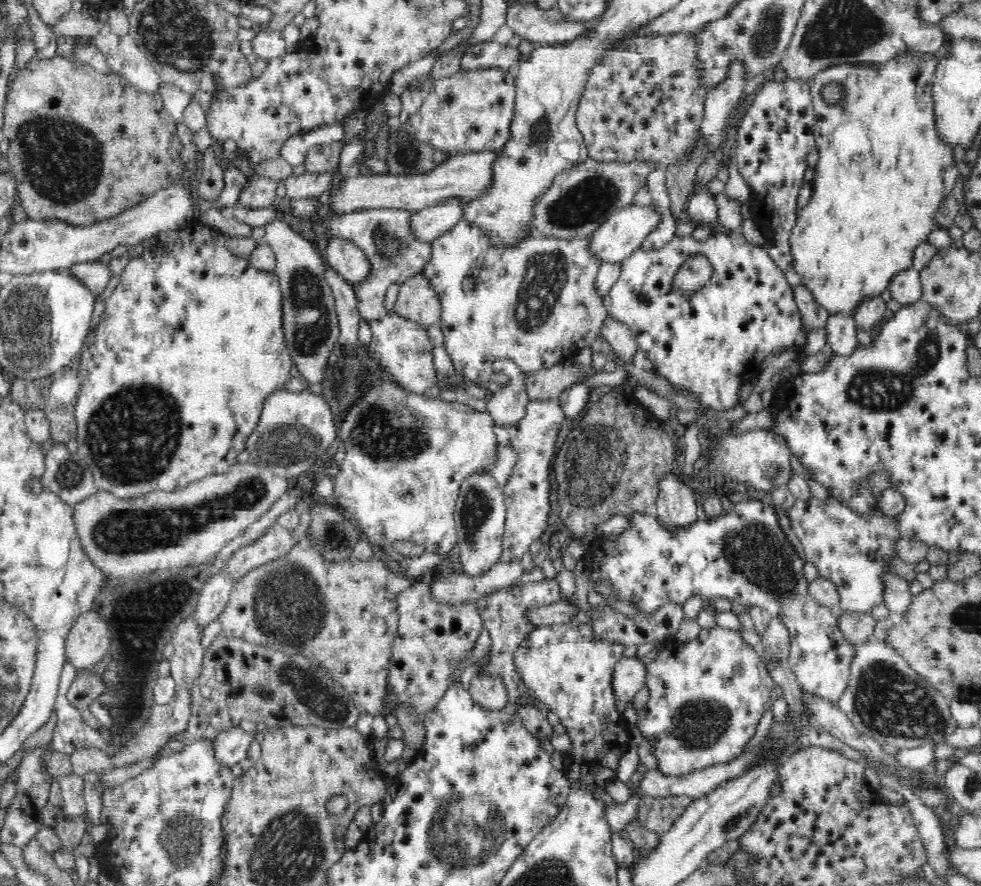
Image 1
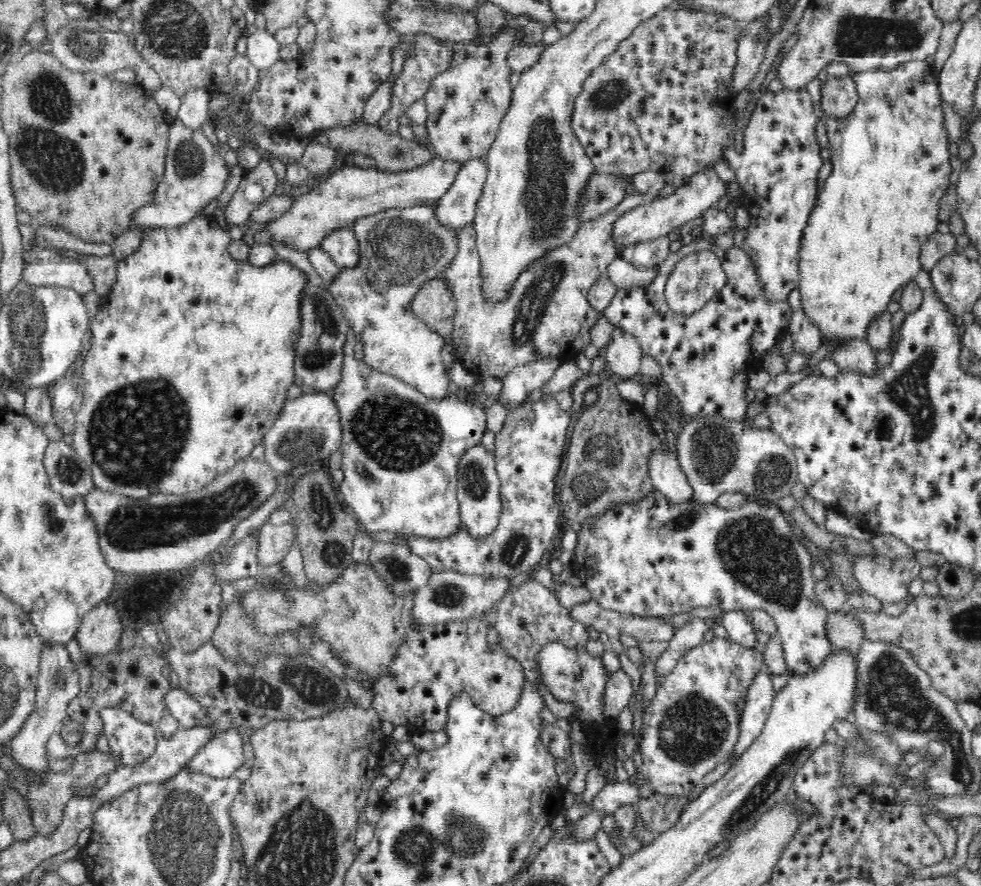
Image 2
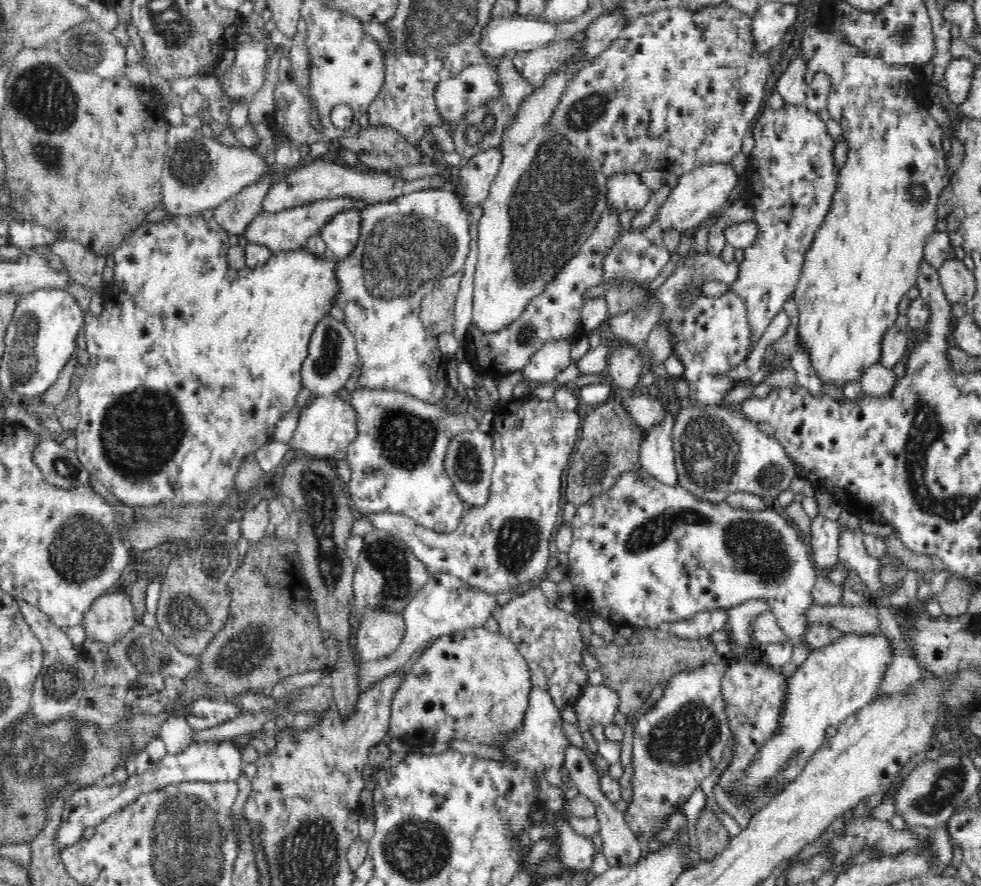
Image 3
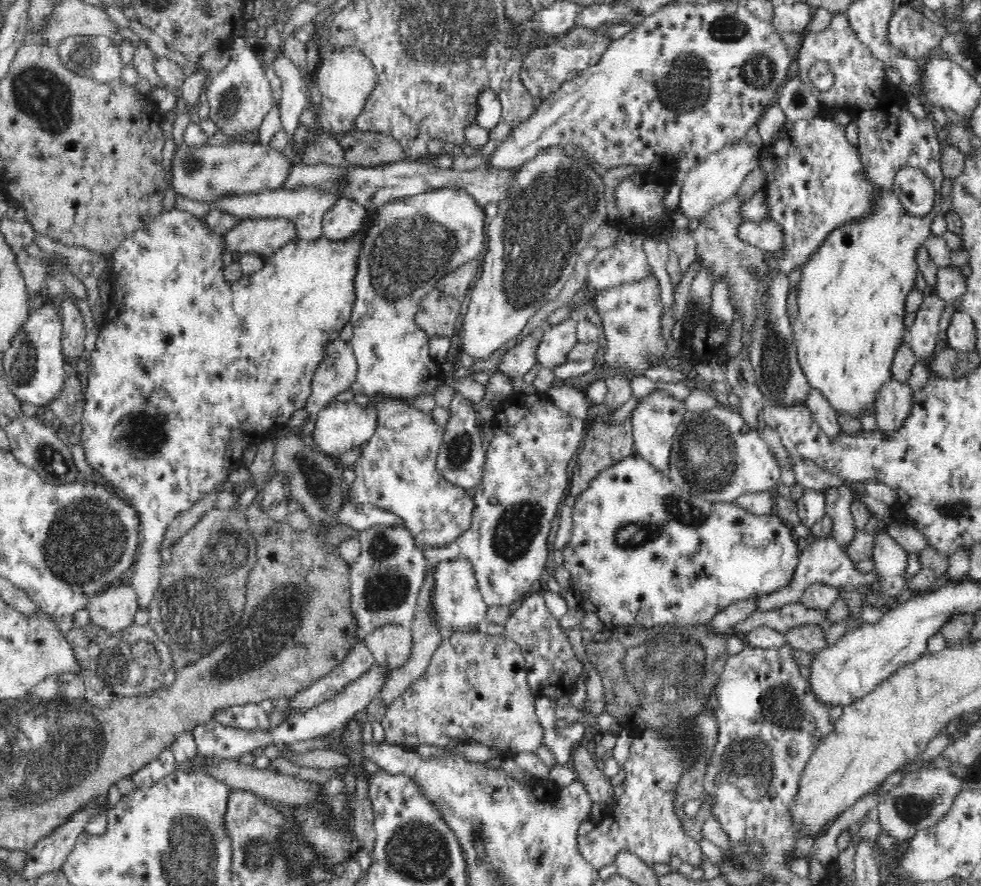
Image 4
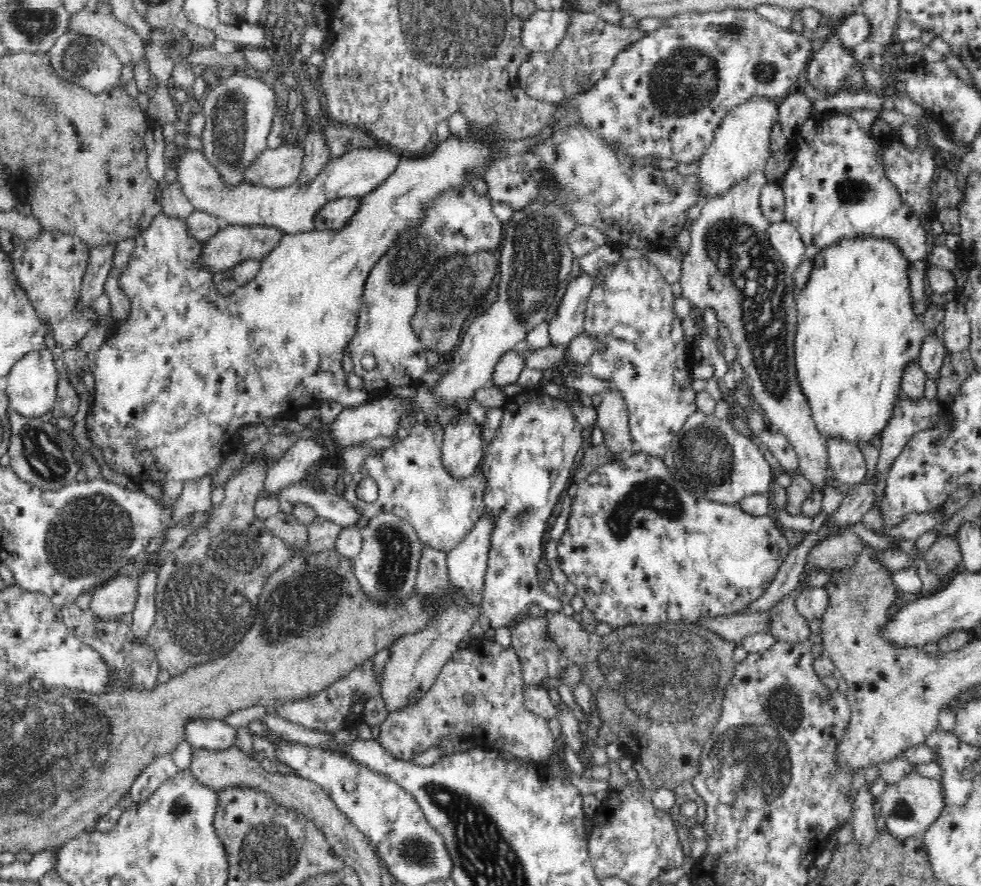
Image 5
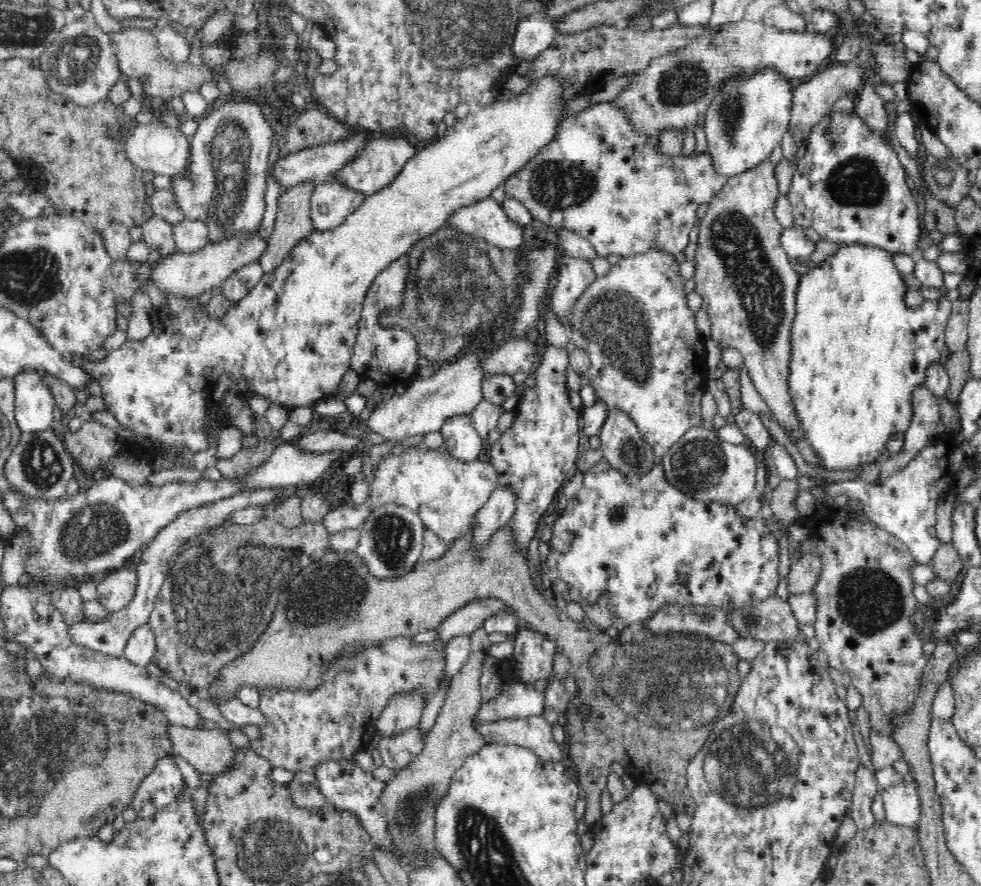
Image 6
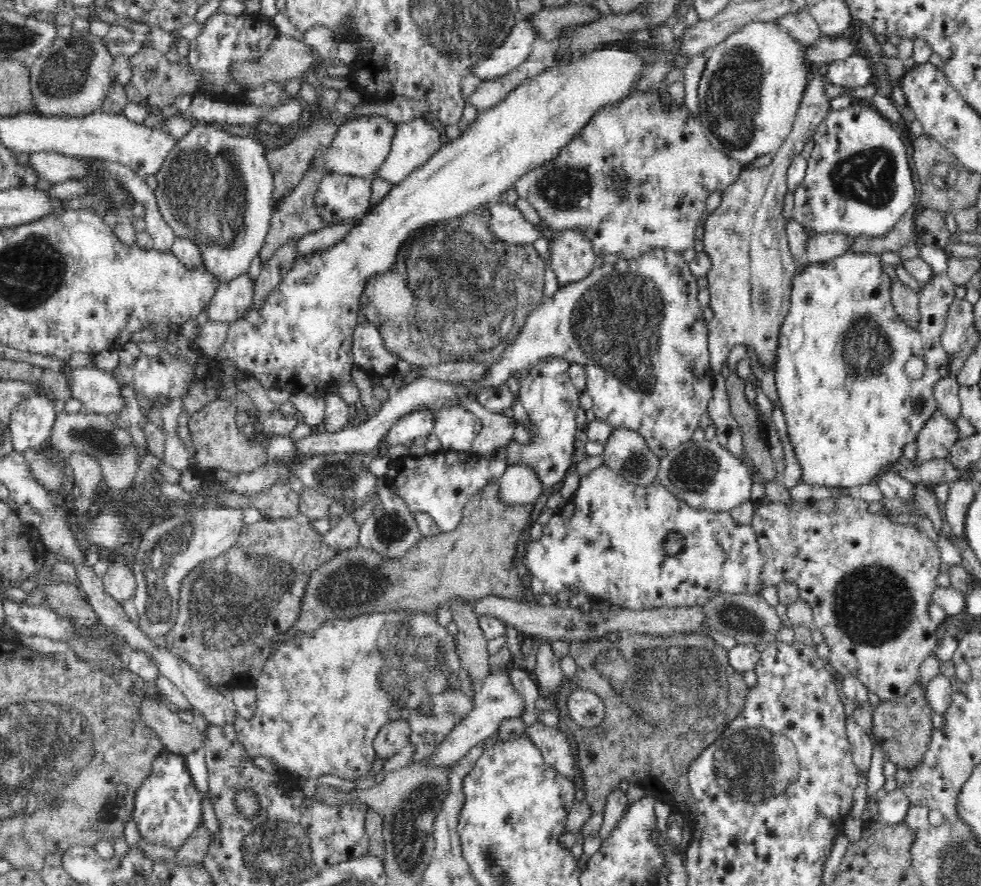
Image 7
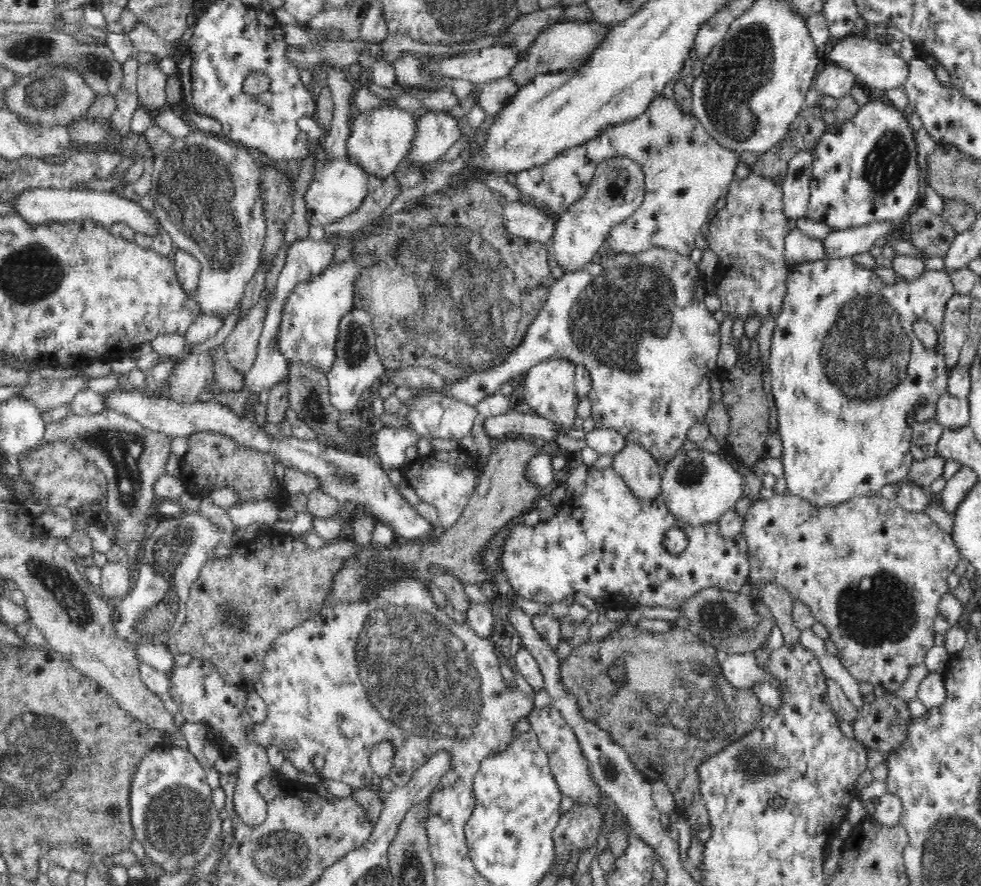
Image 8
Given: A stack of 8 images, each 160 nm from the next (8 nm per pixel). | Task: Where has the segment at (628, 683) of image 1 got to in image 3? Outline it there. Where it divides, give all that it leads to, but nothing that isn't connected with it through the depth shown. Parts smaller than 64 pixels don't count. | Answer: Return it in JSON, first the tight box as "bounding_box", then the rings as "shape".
{"bounding_box":[573,684,620,730],"shape":[[[589,684],[580,694],[578,702],[573,705],[580,730],[587,730],[587,726],[593,722],[603,725],[612,723],[620,704],[618,694],[608,684]]]}

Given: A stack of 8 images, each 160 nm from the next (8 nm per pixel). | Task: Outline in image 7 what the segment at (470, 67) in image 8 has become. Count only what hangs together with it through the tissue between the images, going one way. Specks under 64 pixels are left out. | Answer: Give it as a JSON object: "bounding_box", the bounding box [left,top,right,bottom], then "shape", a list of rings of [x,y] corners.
{"bounding_box":[472,17,540,80],"shape":[[[525,17],[510,30],[504,45],[500,46],[500,49],[497,49],[489,58],[474,66],[472,72],[482,80],[493,80],[513,71],[532,54],[534,42],[540,38],[536,30],[529,18]]]}

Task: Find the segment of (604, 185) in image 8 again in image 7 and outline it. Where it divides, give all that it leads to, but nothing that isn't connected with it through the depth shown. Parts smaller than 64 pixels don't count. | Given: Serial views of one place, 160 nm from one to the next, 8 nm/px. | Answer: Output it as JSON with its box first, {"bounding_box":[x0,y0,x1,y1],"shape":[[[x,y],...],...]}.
{"bounding_box":[549,230,596,288],"shape":[[[564,230],[553,238],[549,282],[555,288],[564,288],[584,280],[594,270],[596,255],[592,245],[575,230]]]}

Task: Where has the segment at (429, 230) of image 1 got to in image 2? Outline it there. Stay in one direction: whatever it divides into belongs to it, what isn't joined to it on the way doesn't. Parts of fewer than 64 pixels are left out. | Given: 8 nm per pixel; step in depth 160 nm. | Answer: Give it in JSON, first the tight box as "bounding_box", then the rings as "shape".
{"bounding_box":[433,158,487,231],"shape":[[[483,158],[464,162],[454,184],[433,208],[439,226],[455,231],[473,222],[476,201],[481,195],[486,173],[487,165]]]}

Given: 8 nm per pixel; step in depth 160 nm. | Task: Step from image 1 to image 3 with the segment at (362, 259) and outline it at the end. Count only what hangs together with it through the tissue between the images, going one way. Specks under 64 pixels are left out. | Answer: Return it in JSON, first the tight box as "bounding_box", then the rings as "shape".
{"bounding_box":[320,212,361,261],"shape":[[[340,212],[324,226],[320,236],[334,261],[344,261],[355,249],[361,233],[360,212]]]}

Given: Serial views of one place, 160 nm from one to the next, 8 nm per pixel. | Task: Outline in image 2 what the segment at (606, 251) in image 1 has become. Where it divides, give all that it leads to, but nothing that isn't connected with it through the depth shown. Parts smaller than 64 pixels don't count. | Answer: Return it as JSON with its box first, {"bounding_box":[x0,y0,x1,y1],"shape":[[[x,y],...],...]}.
{"bounding_box":[611,168,726,258],"shape":[[[713,168],[703,169],[686,179],[687,183],[672,191],[672,194],[660,199],[650,199],[644,205],[625,210],[613,220],[611,237],[617,258],[622,256],[627,247],[631,248],[635,244],[646,243],[664,235],[675,235],[680,226],[700,217],[702,211],[716,205],[725,195],[726,184]]]}

